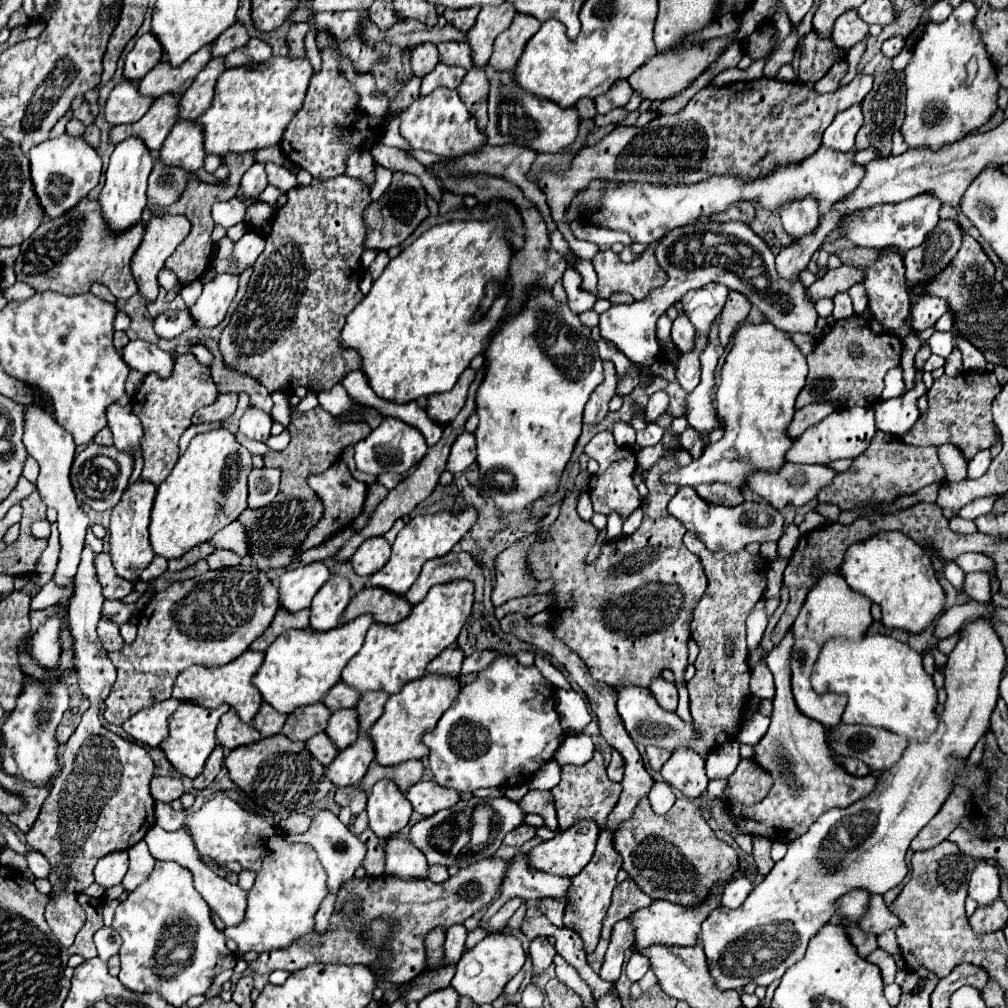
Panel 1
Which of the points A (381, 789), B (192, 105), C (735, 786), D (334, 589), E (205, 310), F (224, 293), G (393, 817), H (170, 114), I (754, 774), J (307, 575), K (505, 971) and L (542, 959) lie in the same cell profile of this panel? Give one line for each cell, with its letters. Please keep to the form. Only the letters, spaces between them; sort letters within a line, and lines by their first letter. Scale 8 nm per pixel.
A G
B
C I
D
E F
H
J
K
L

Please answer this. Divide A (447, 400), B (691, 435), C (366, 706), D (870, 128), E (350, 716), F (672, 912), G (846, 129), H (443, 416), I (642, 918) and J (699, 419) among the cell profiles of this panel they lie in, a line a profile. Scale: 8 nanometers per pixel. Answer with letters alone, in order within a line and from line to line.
A H
B
C
D
E
F I
G
J

